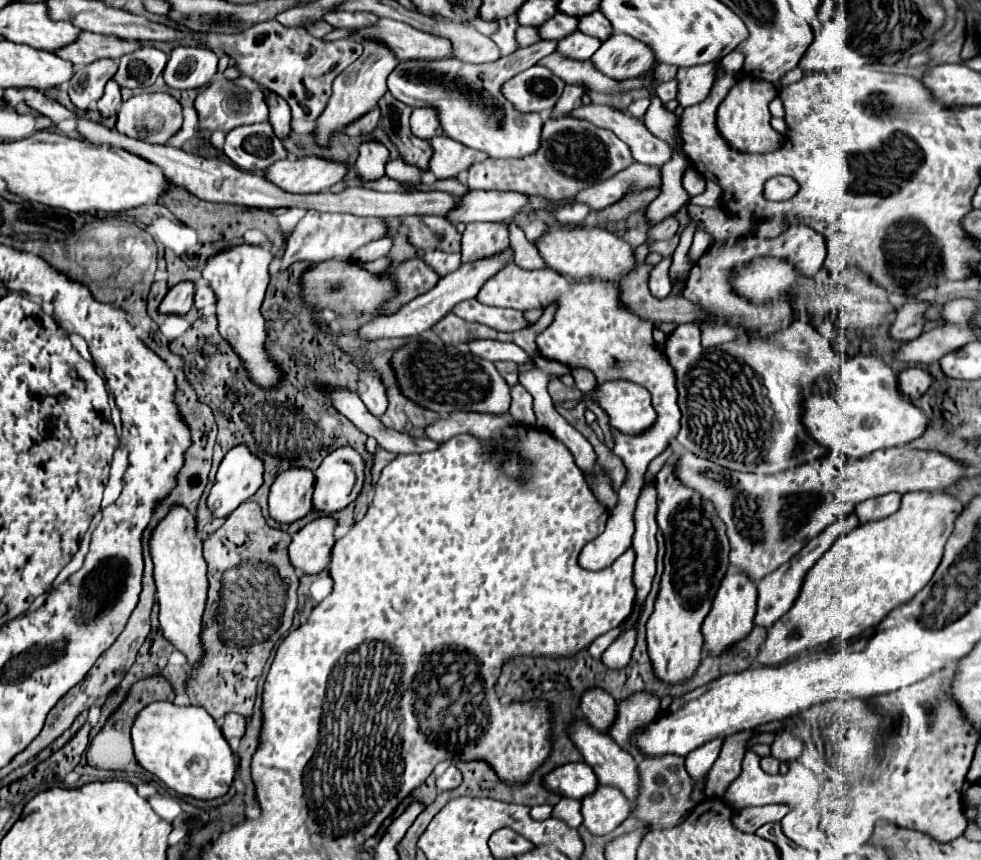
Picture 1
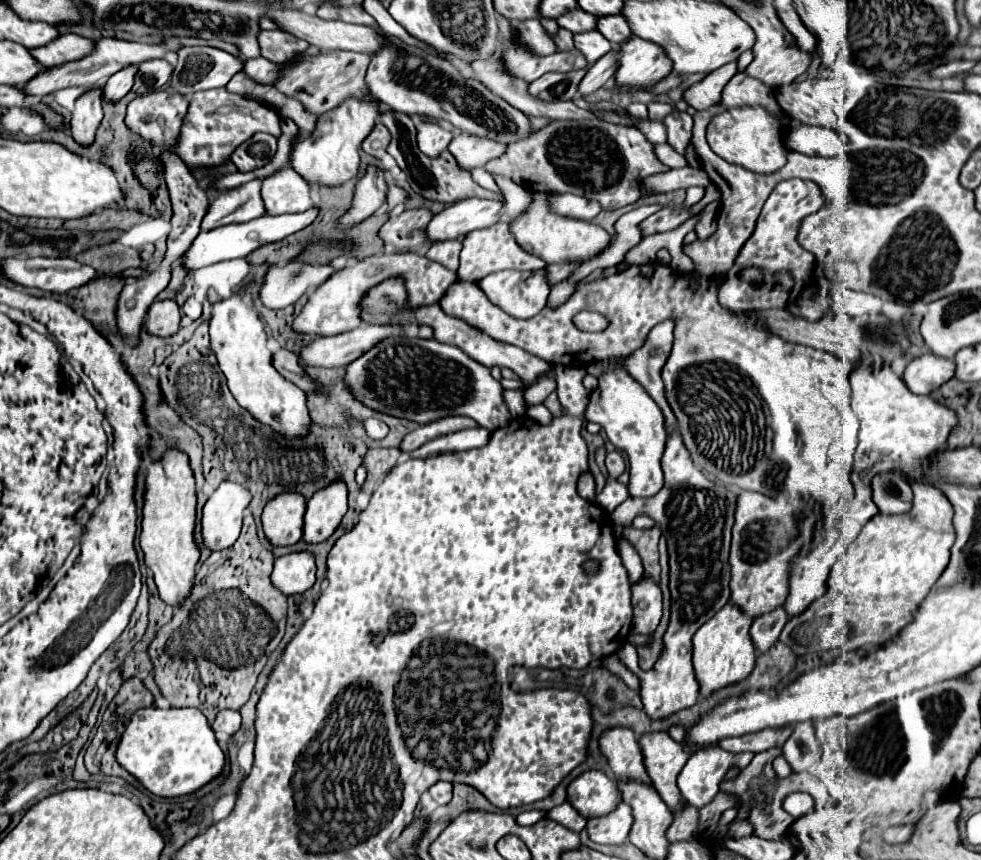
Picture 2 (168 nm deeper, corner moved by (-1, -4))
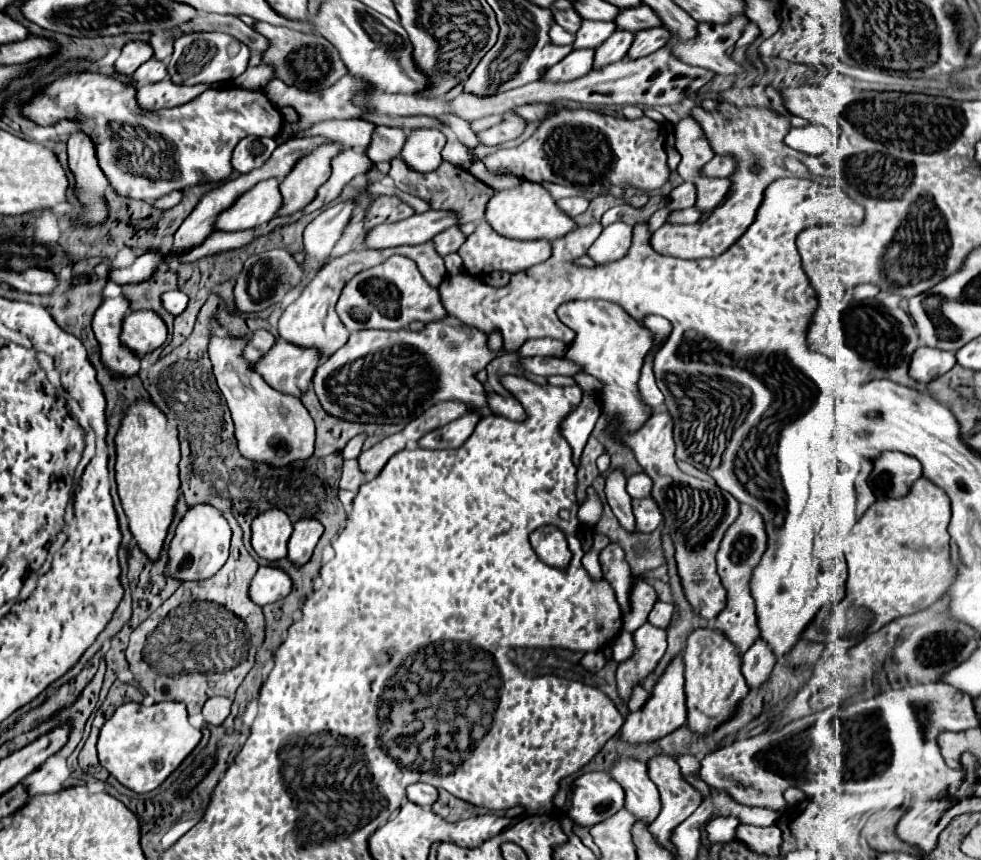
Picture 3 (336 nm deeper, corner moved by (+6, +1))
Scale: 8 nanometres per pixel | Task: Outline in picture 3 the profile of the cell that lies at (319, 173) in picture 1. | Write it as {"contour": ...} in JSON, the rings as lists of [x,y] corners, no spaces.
{"contour":[[[277,179],[259,181],[255,187],[239,195],[227,211],[221,211],[215,219],[213,231],[235,233],[255,229],[269,223],[281,207],[281,191]]]}

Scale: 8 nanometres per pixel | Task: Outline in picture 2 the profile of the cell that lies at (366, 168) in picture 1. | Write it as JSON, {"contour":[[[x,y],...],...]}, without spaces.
{"contour":[[[368,166],[364,176],[356,184],[352,208],[342,216],[340,228],[350,228],[352,224],[362,222],[370,214],[374,214],[382,206],[384,200],[386,200],[384,172],[376,166]]]}

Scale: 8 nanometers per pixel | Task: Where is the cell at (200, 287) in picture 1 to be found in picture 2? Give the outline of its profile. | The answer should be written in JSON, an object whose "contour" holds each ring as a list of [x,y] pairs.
{"contour":[[[188,298],[186,300],[186,304],[182,306],[182,314],[188,318],[188,320],[196,320],[196,318],[200,318],[200,314],[202,314],[202,304],[200,302],[196,302],[196,298]]]}

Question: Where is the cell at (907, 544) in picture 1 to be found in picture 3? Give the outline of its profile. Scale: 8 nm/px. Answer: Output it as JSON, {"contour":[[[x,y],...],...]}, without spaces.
{"contour":[[[925,477],[917,479],[905,497],[878,499],[867,509],[853,527],[851,535],[845,539],[845,557],[849,565],[847,595],[839,605],[833,607],[831,617],[825,621],[827,643],[841,643],[843,647],[853,647],[855,643],[879,631],[893,619],[923,611],[943,597],[943,593],[951,587],[957,575],[949,555],[949,519],[951,519],[951,505],[947,493]]]}

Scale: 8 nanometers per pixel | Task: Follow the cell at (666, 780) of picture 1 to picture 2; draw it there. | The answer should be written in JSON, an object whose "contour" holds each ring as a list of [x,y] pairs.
{"contour":[[[684,804],[678,812],[672,814],[674,820],[670,824],[670,828],[666,830],[666,838],[668,842],[682,842],[682,840],[690,840],[698,828],[698,810],[690,804]]]}

